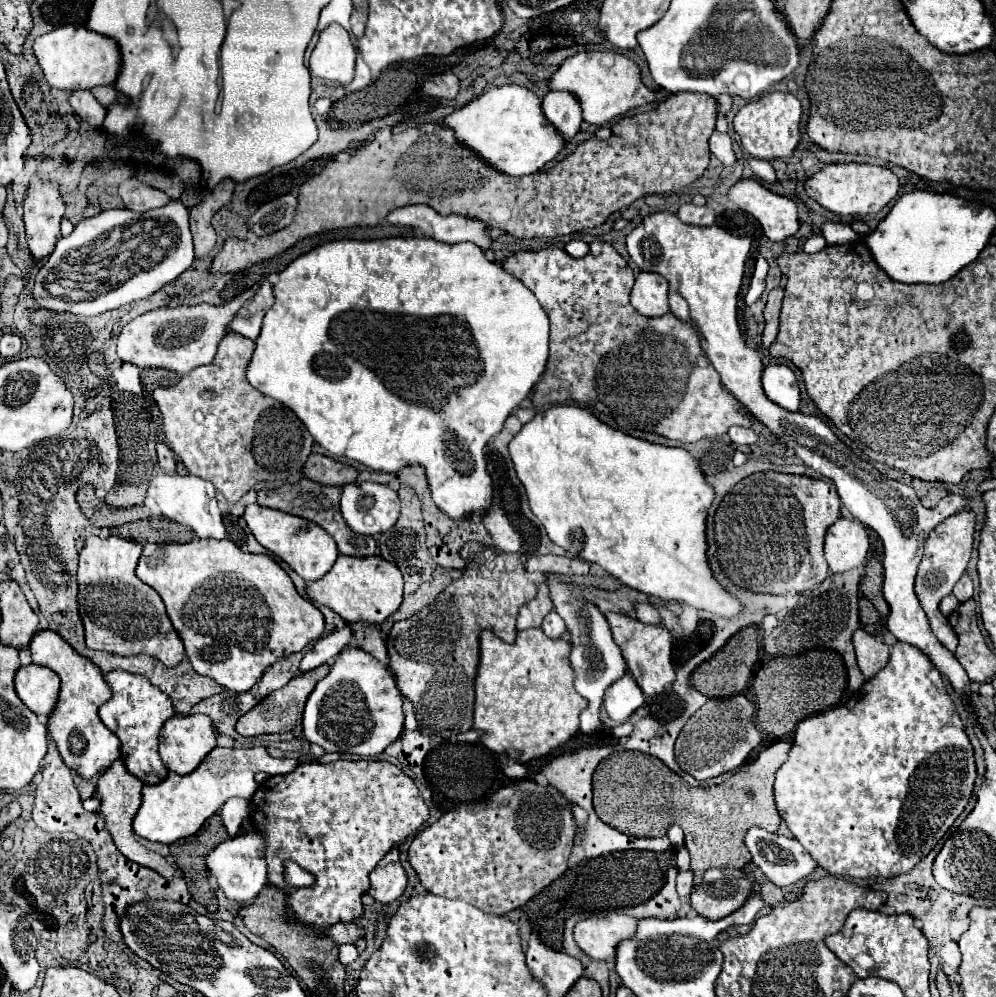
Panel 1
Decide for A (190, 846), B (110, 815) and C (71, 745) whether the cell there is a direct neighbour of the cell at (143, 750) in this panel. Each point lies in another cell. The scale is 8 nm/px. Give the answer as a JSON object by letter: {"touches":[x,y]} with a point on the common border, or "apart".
{"A":"apart","B":{"touches":[130,771]},"C":{"touches":[101,718]}}

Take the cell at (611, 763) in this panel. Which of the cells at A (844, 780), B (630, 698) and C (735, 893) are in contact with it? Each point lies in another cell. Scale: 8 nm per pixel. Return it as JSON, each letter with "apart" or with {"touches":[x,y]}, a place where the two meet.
{"A":{"touches":[774,783]},"B":"apart","C":{"touches":[718,868]}}

